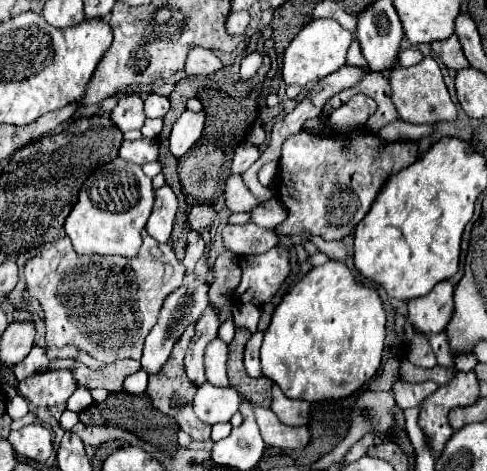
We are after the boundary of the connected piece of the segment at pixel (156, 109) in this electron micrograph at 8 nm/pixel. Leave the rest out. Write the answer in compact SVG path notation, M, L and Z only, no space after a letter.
M149 94L145 98L145 114L147 118L163 118L169 112L169 100L159 94Z

